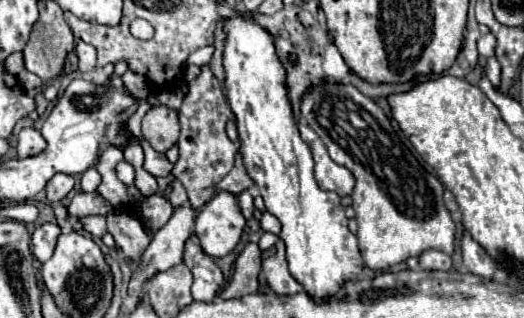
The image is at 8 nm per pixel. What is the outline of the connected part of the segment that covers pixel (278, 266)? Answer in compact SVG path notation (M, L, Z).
M282 239L276 243L276 253L272 257L264 259L262 273L268 283L268 289L278 295L294 295L294 293L302 291L302 285L288 271L286 247L284 247Z

